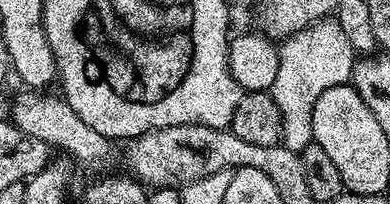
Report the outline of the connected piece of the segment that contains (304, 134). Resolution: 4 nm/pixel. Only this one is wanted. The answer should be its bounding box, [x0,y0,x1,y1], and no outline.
[270,20,357,153]

